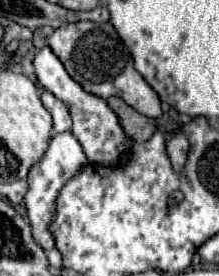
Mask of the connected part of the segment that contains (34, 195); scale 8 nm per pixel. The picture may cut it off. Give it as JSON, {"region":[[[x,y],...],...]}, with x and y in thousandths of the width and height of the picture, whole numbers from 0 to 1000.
{"region":[[[283,478],[283,486],[247,486],[228,500],[228,522],[219,522],[219,543],[210,558],[137,609],[128,638],[119,638],[119,659],[128,659],[128,688],[119,688],[119,710],[110,710],[110,746],[119,746],[119,768],[128,768],[128,790],[137,790],[137,826],[146,826],[146,848],[155,848],[155,877],[174,877],[210,913],[247,899],[247,862],[219,833],[219,812],[237,804],[247,790],[247,754],[256,754],[256,710],[265,696],[283,688],[283,674],[356,623],[374,616],[374,601],[393,594],[393,558],[365,529],[365,514],[338,500],[329,478]]]}

